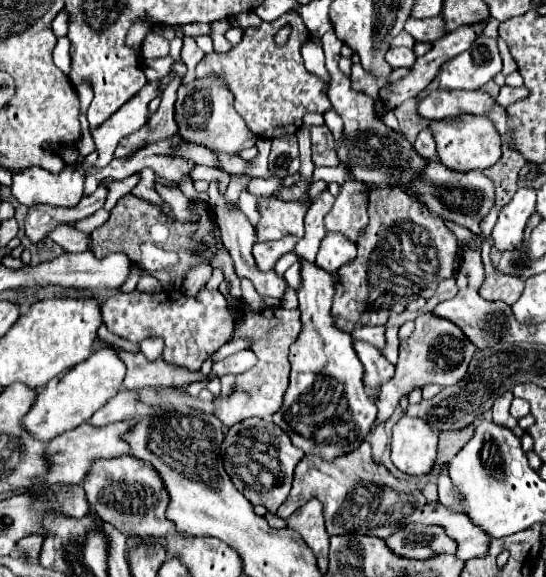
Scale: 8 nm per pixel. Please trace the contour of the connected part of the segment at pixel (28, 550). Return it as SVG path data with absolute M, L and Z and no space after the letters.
M31 533L31 535L23 537L23 541L19 541L19 551L25 553L29 559L37 559L39 551L41 551L41 543L43 543L43 535Z

